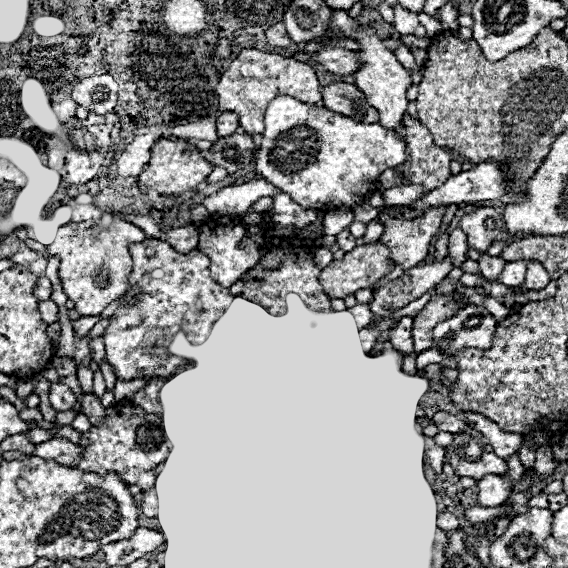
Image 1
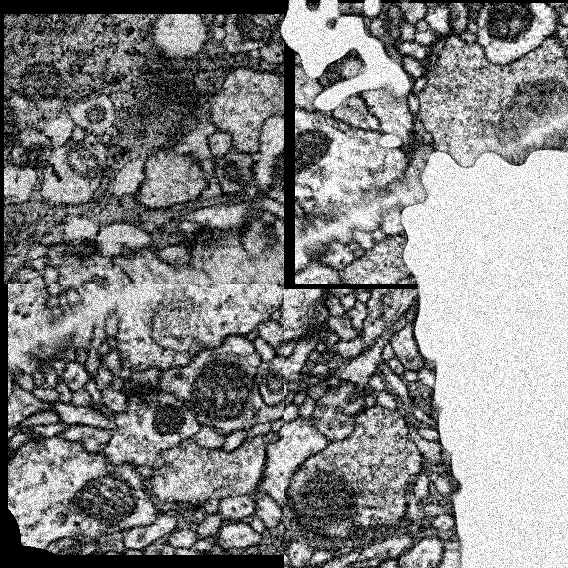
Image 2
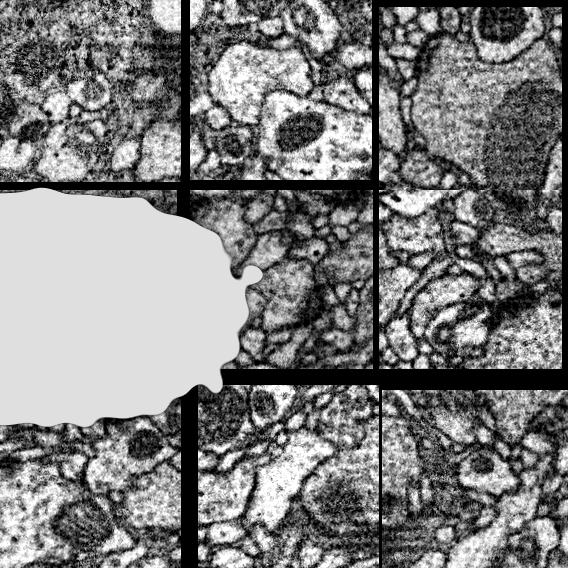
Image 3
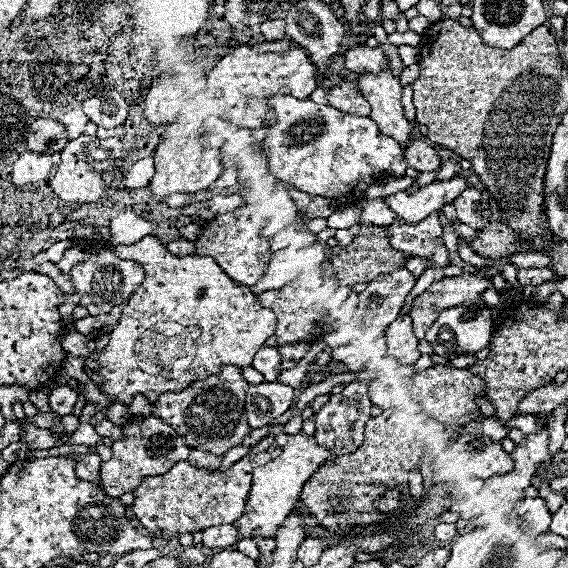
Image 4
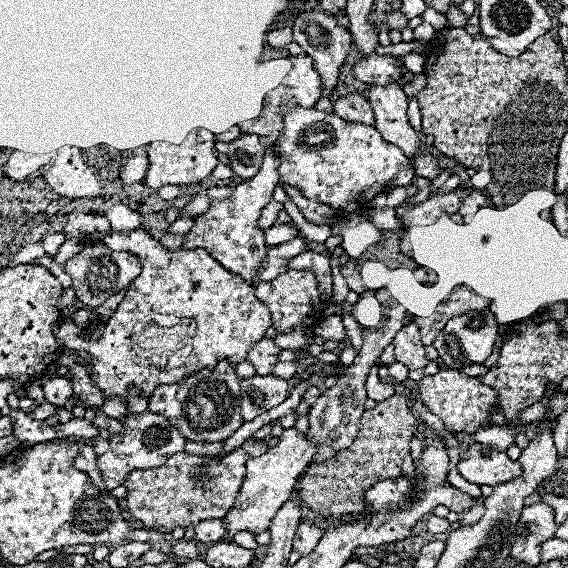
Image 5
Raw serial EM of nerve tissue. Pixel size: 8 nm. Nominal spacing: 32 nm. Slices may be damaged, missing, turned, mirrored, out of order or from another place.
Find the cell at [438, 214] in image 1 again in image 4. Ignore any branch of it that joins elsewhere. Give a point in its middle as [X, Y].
[424, 239]

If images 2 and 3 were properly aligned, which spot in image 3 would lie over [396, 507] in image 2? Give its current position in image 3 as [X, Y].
[400, 517]

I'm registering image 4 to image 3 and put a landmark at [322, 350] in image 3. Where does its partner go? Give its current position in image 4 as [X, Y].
[334, 368]

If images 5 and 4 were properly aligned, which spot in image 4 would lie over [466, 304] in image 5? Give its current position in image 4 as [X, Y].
[460, 296]

